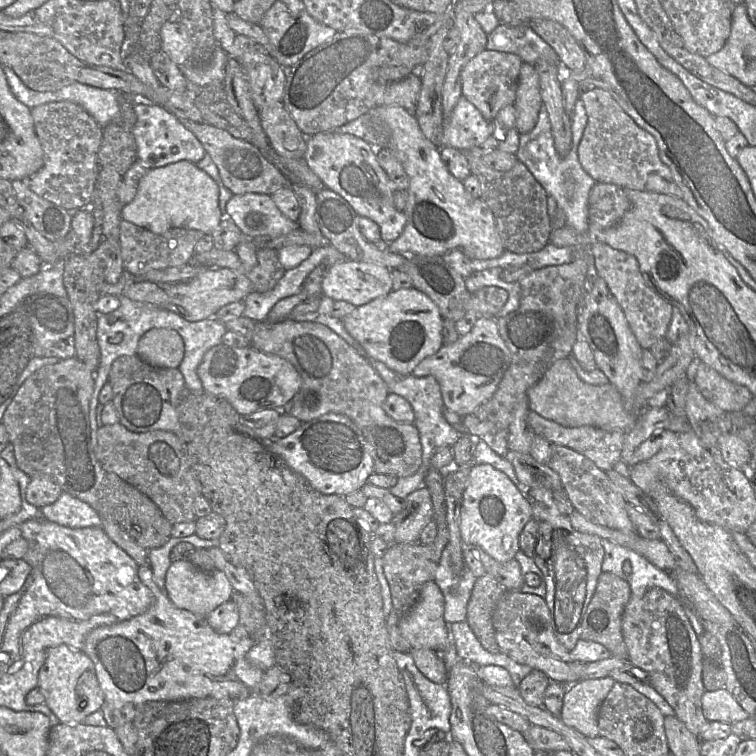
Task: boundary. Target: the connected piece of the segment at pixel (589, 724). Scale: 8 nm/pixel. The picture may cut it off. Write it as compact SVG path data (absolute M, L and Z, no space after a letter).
M612 677L581 679L567 687L559 717L586 738L599 736L598 711L615 684Z

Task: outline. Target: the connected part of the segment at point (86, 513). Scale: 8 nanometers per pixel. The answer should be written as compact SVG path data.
M62 491L58 499L40 508L41 517L69 528L101 527L98 512L86 502Z

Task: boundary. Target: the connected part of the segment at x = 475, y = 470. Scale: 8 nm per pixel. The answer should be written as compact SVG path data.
M490 464L473 465L460 509L460 532L466 546L478 546L495 560L508 562L514 559L520 550L519 535L531 519L532 507L530 503L505 473Z

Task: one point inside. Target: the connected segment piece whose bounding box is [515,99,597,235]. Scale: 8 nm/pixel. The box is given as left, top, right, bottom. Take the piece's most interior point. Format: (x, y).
(563, 178)

